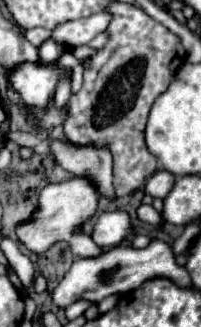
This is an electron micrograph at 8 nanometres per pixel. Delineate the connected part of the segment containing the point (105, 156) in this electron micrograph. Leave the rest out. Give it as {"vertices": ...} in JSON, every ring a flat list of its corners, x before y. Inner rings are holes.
{"vertices":[[52,140,50,152,56,162,76,176,88,176,94,180,102,196,114,198,112,188,112,154,106,146,78,146,68,140]]}

